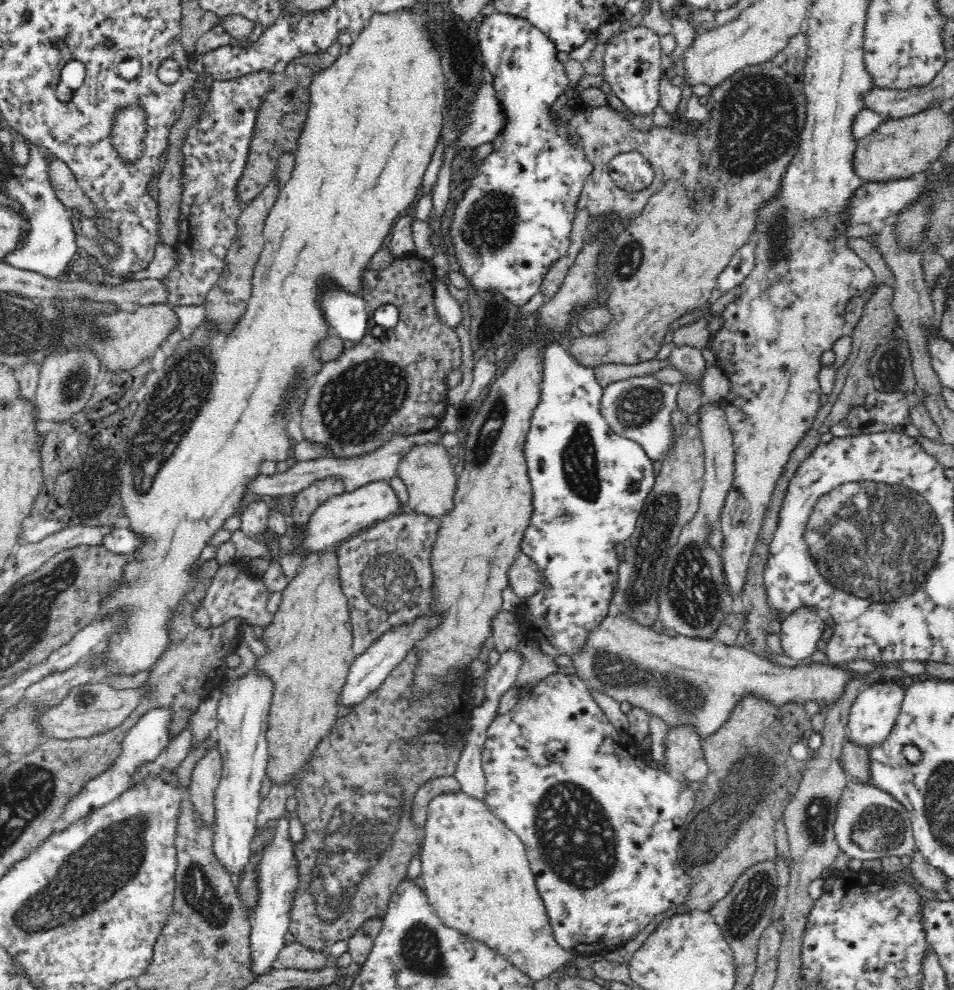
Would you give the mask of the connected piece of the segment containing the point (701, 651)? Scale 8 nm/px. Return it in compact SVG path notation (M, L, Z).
M614 610L606 613L596 625L590 627L584 644L578 647L571 657L574 672L586 681L592 690L606 694L620 705L628 702L633 708L644 710L648 716L661 718L671 728L688 726L702 741L724 726L740 698L748 691L770 700L777 706L788 702L803 702L805 705L809 701L829 705L840 698L843 684L856 674L831 664L824 666L816 662L800 664L796 669L772 665L748 648L726 646L718 641L689 638L680 634L668 636L661 632L658 625L640 623L628 614Z

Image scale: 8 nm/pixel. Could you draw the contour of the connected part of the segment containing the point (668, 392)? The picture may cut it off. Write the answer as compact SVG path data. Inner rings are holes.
M652 374L627 378L603 388L600 412L616 435L636 442L652 462L662 462L676 446L672 412L679 408L678 392L677 385L664 384Z

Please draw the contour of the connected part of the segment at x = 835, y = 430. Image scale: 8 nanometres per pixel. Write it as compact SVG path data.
M876 390L866 395L865 401L860 406L855 406L848 411L848 414L830 427L829 432L837 438L856 437L861 435L894 432L901 433L911 438L920 438L922 432L910 422L908 416L909 408L916 402L922 401L921 391L908 392L908 394L888 394Z

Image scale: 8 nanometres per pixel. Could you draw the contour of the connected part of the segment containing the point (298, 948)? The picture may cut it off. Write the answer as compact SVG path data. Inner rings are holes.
M295 940L280 950L276 960L279 966L298 969L306 972L324 970L329 966L328 958L322 954L322 951L314 951L314 949Z

